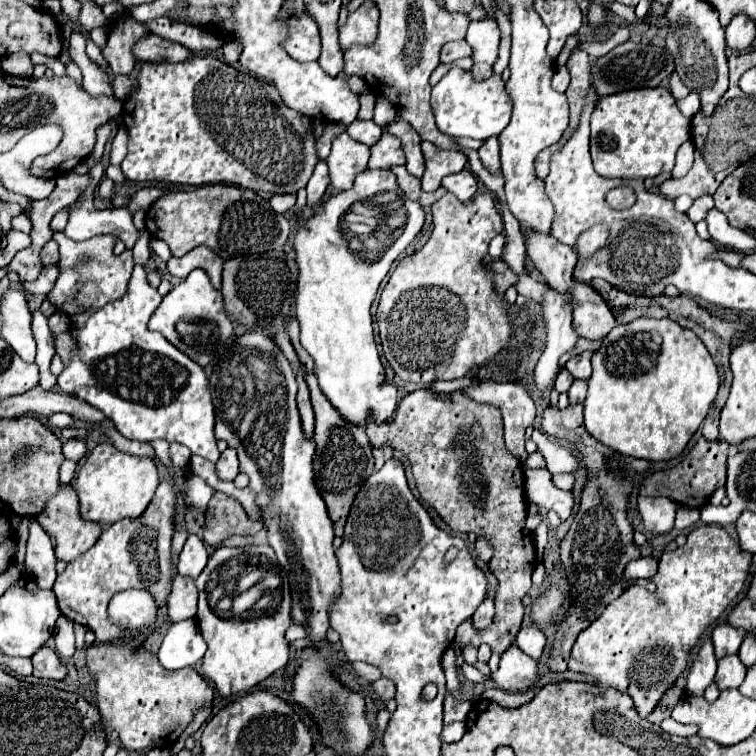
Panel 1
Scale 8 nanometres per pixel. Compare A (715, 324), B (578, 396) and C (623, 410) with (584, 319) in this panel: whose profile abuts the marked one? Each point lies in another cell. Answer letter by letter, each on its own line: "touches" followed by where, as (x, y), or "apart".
A: touches (604, 301)
B: apart
C: touches (608, 332)

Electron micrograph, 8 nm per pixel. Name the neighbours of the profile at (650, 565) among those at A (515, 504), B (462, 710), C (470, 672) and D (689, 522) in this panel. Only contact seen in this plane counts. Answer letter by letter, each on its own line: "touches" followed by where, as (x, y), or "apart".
A: apart
B: apart
C: apart
D: apart

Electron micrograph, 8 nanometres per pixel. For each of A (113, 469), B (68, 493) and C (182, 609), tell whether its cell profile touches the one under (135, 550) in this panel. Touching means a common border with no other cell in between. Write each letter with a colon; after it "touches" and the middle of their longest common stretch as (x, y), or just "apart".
A: touches (142, 512)
B: touches (86, 550)
C: touches (170, 588)

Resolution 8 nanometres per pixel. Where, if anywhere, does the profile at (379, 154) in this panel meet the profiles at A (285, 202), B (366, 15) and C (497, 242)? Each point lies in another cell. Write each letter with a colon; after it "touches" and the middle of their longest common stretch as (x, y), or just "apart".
A: apart
B: apart
C: apart

